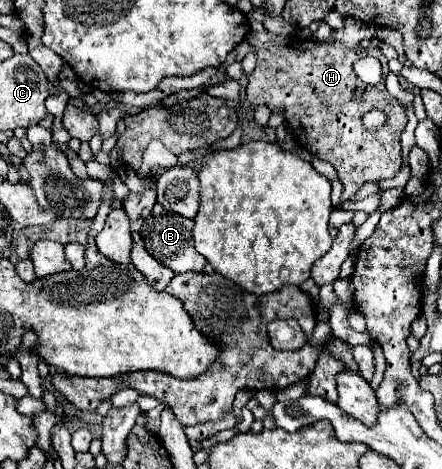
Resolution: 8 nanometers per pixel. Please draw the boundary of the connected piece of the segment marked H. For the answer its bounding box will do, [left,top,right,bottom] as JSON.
[245,17,407,201]

